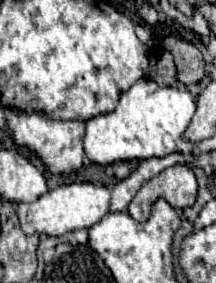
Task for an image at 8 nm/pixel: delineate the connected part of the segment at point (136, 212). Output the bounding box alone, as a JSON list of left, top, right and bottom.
[128,165,198,221]

